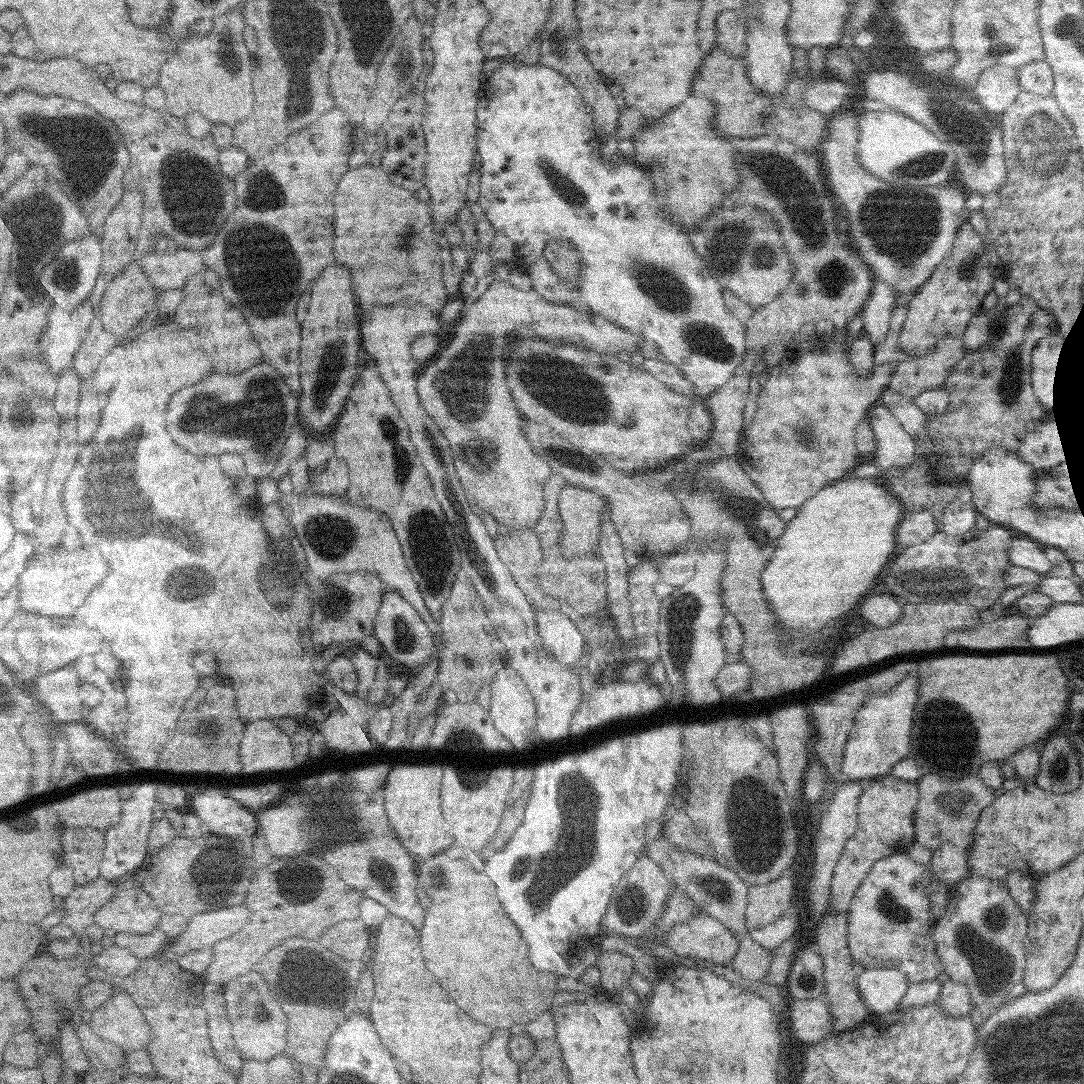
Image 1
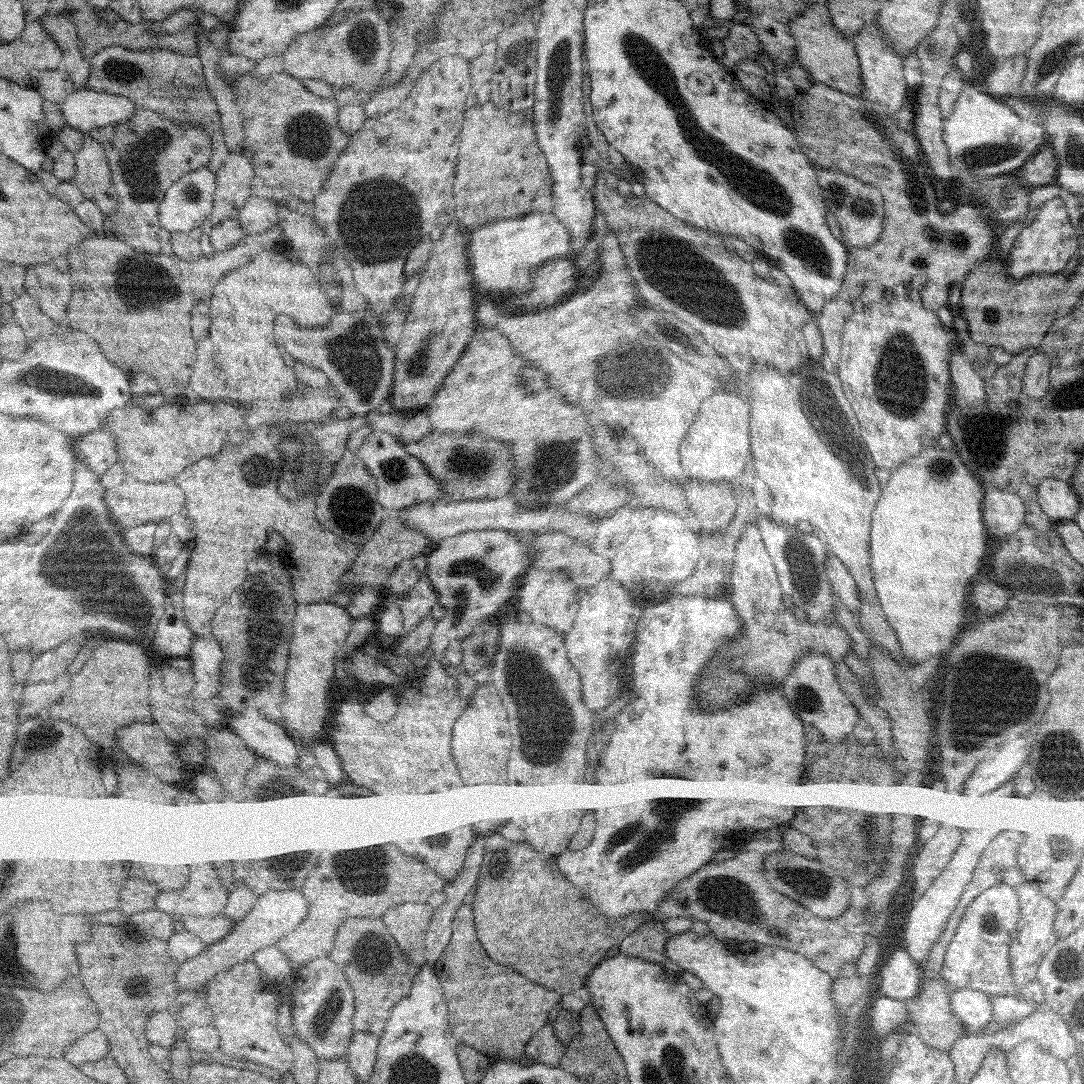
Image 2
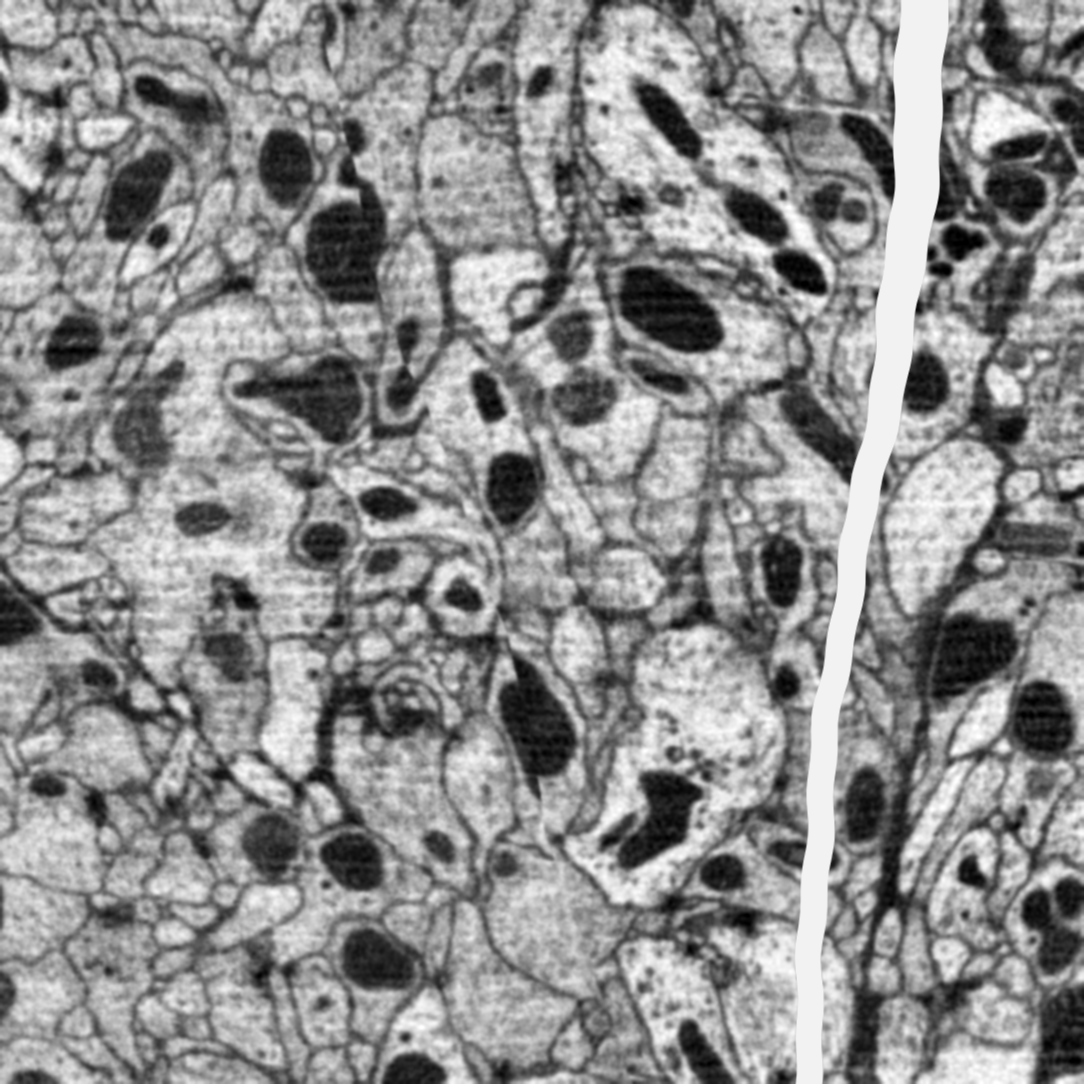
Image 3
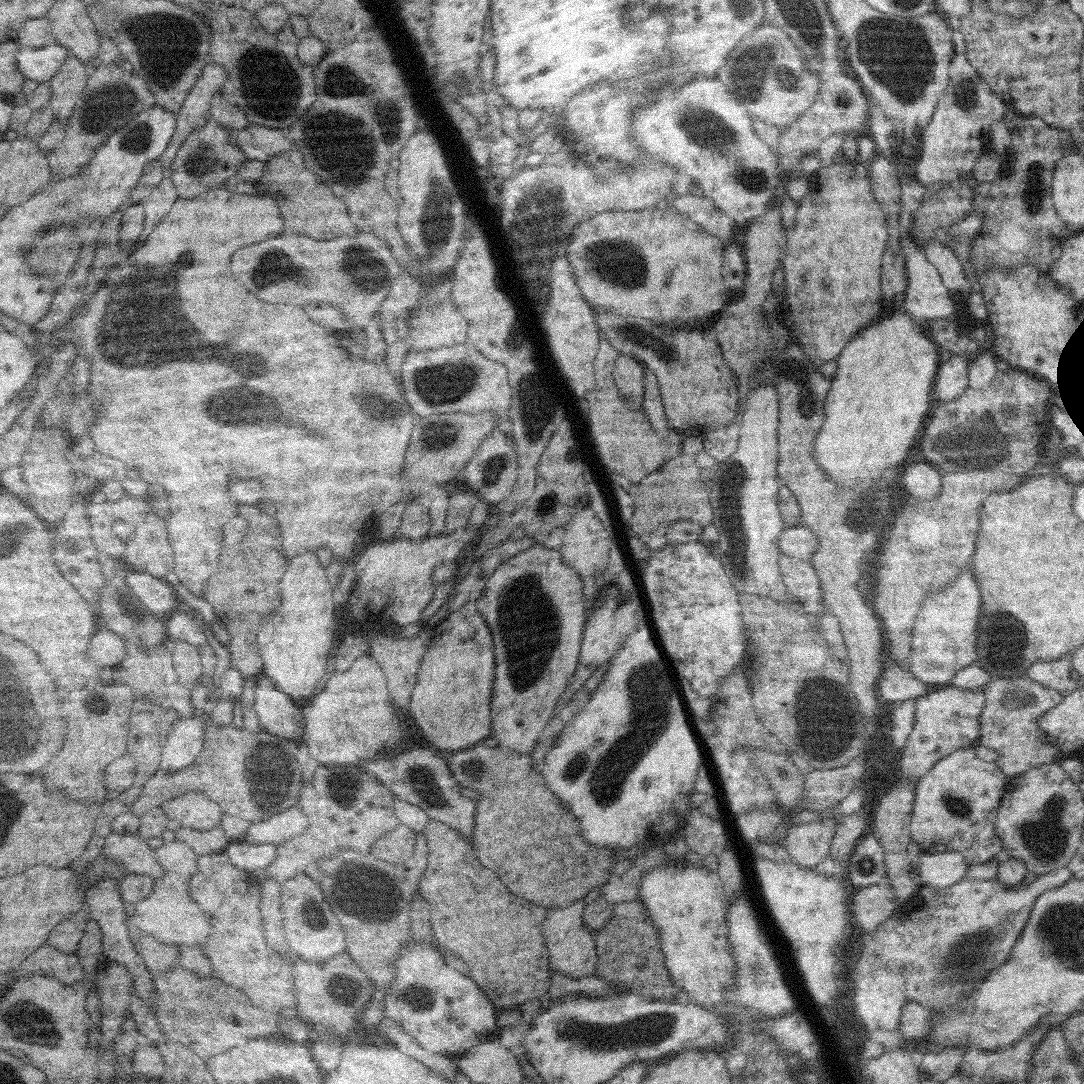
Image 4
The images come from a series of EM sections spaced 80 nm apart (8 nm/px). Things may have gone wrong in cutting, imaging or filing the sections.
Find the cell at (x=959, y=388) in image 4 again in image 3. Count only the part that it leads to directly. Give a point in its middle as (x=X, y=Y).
(x=1023, y=483)

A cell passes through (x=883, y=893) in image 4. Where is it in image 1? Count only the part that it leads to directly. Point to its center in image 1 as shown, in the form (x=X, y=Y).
(x=813, y=1021)

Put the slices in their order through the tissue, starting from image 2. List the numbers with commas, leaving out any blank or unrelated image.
2, 3, 1, 4

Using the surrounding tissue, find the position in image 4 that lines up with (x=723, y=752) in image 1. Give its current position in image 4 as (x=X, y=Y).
(x=790, y=653)

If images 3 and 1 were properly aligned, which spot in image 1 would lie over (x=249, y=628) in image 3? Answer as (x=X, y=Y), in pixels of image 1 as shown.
(x=230, y=706)

